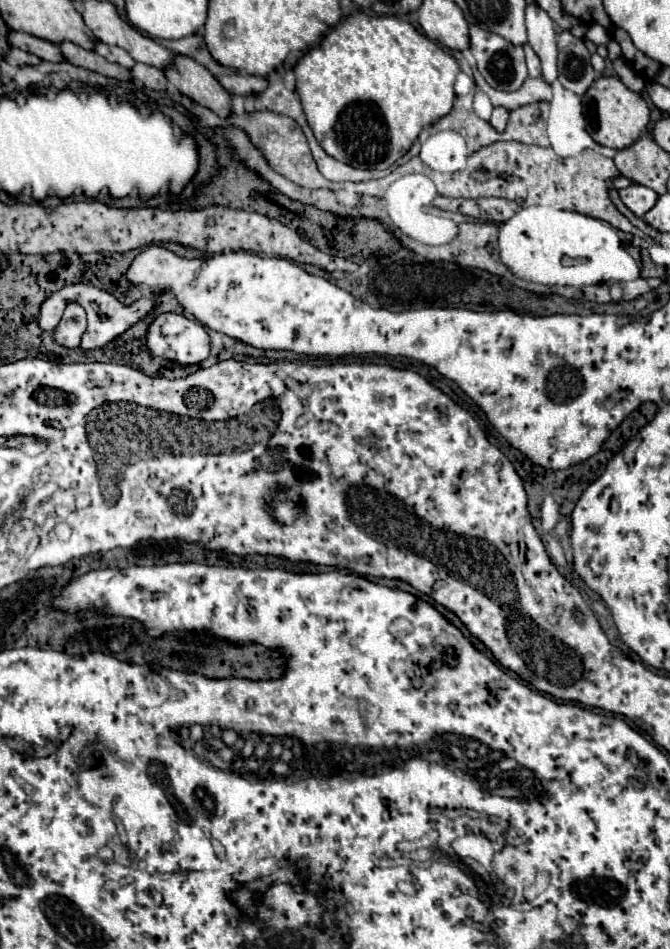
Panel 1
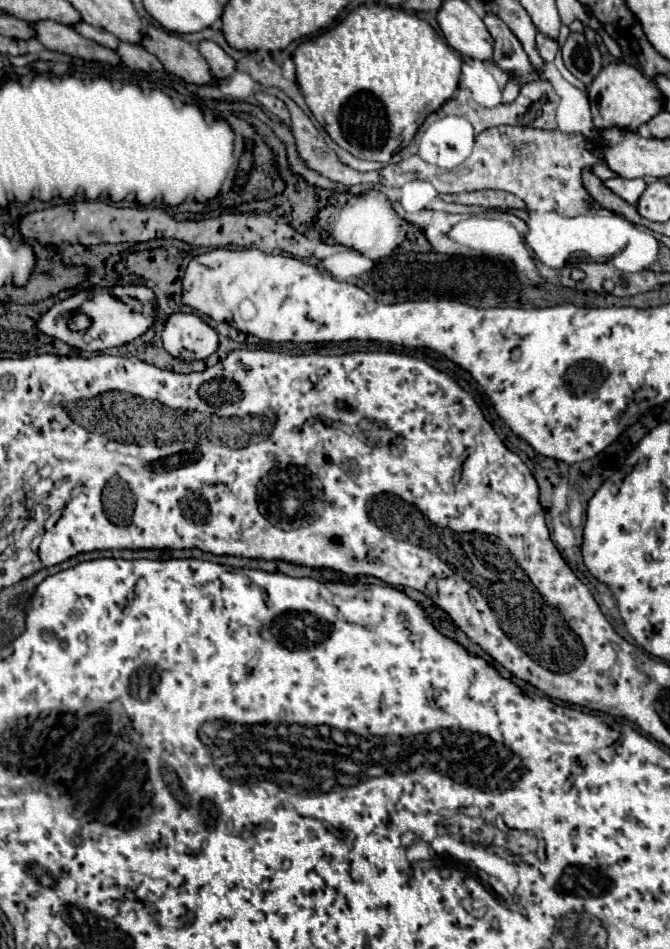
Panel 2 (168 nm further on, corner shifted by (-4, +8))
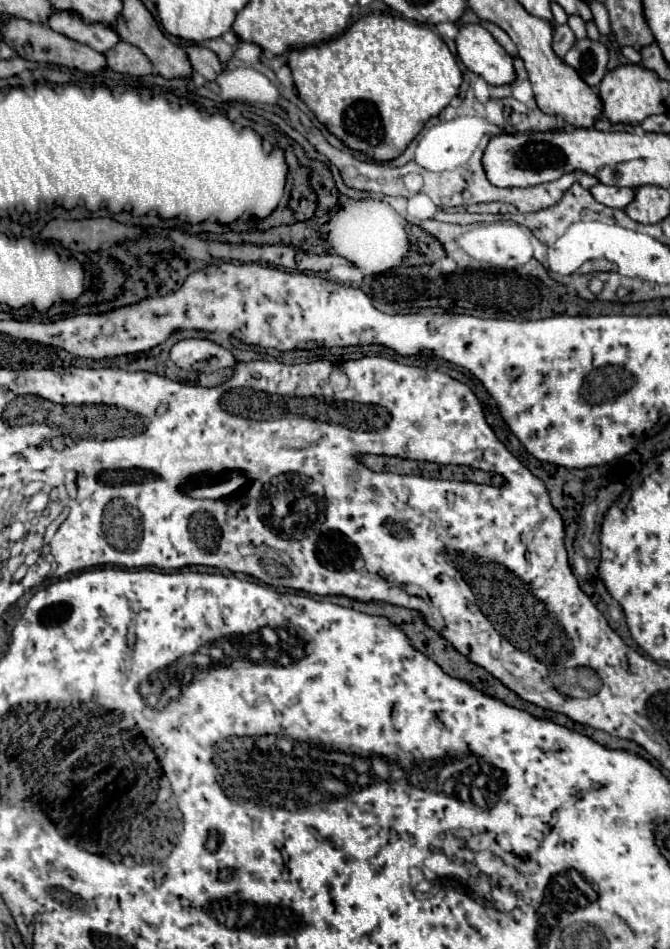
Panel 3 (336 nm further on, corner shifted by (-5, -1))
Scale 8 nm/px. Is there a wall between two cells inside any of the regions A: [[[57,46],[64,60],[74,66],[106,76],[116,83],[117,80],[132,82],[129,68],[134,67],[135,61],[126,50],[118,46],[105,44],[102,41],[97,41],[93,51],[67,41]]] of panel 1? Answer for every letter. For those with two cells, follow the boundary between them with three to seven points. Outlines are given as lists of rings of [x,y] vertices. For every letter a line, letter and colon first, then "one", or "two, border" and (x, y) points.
A: two, border (93, 51), (111, 61), (128, 69)

